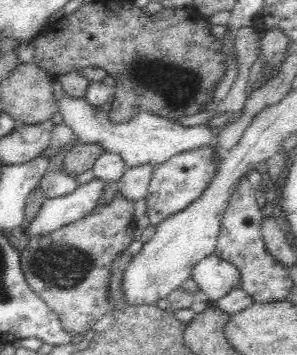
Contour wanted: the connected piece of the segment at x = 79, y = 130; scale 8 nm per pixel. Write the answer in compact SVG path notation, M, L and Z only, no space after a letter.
M66 95L61 99L59 110L63 122L75 132L76 143L100 144L104 150L120 155L127 168L143 164L156 166L181 152L212 145L217 132L202 123L196 126L181 126L176 121L150 112L139 112L128 122L114 124L108 119L107 111L100 111L98 107L88 104L85 98L75 99Z

